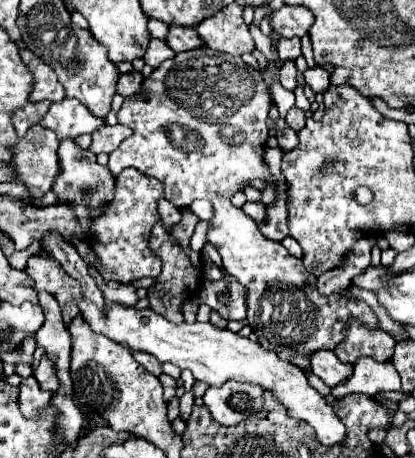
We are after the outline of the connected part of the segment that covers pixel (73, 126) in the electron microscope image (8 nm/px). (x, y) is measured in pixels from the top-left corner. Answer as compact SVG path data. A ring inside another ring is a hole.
M63 99L61 103L51 103L47 115L41 119L45 129L55 131L59 141L75 139L83 133L93 133L105 121L97 121L77 99Z

